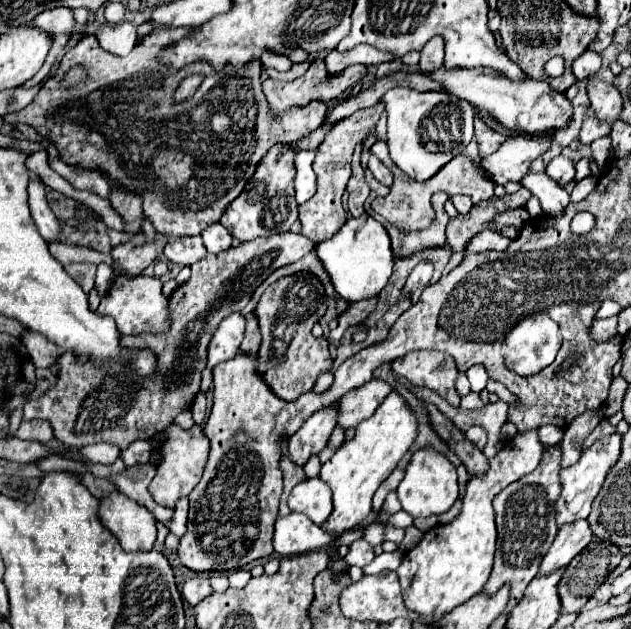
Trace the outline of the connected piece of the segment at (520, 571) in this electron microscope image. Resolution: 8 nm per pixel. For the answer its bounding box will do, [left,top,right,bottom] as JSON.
[482,446,562,612]

